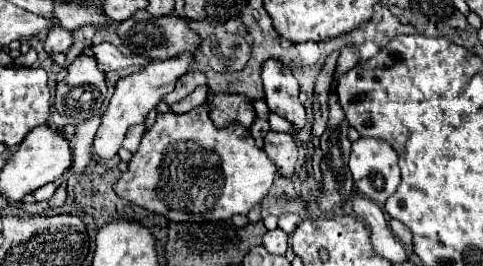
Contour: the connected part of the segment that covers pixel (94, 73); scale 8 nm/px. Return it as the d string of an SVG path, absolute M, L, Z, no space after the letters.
M79 57L75 59L69 67L69 75L63 83L57 85L57 95L55 95L55 109L65 115L65 107L63 107L63 101L67 99L67 95L71 93L71 89L75 87L97 87L99 93L107 93L107 87L105 87L105 75L99 71L97 67L97 61L95 59L87 59L87 57Z

